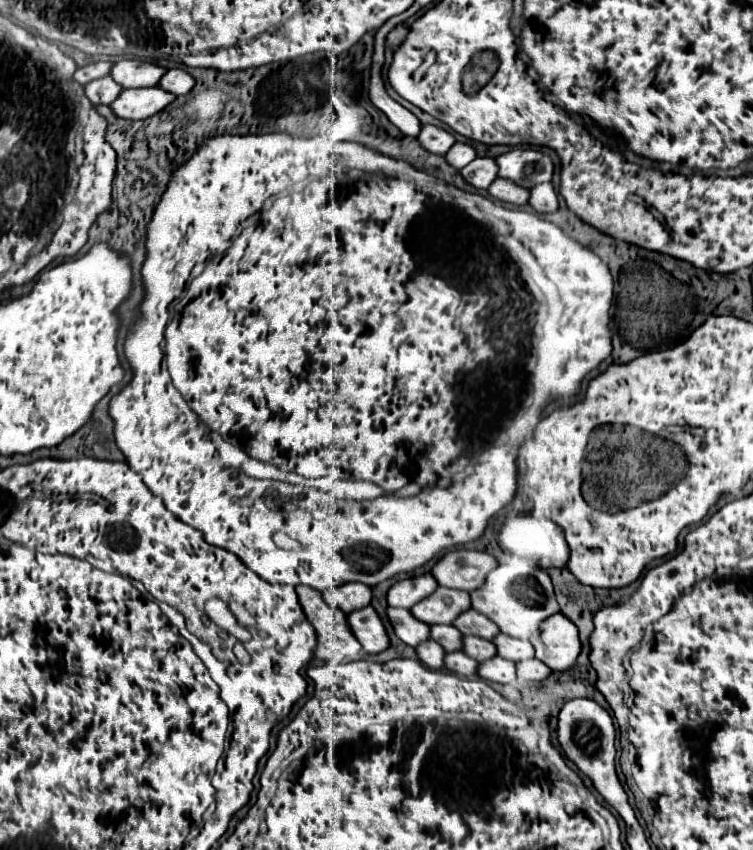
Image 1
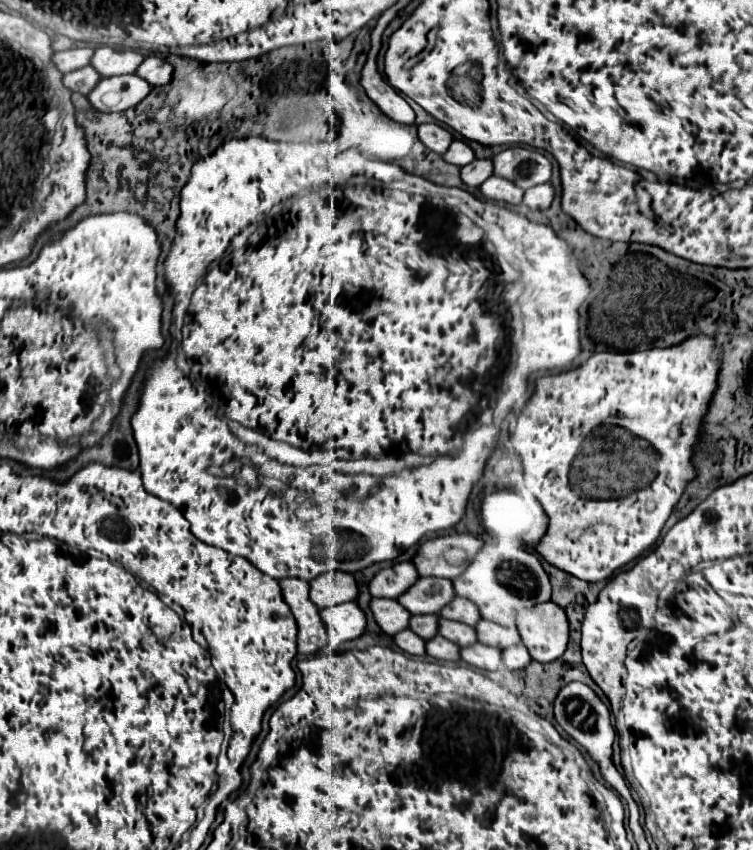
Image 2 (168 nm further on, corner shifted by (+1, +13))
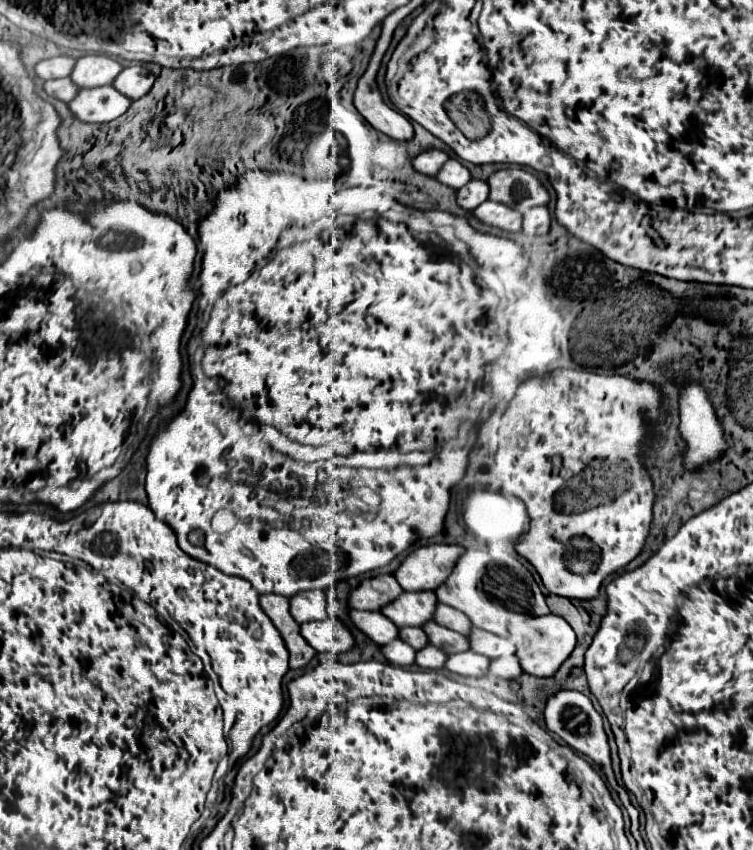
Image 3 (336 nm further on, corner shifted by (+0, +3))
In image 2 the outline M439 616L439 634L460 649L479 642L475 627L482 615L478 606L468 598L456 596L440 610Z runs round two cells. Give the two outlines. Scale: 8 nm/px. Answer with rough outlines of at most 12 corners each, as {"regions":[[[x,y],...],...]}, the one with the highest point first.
{"regions":[[[462,596],[444,606],[439,616],[476,627],[478,606]],[[441,617],[438,632],[460,649],[479,642],[475,627]]]}

